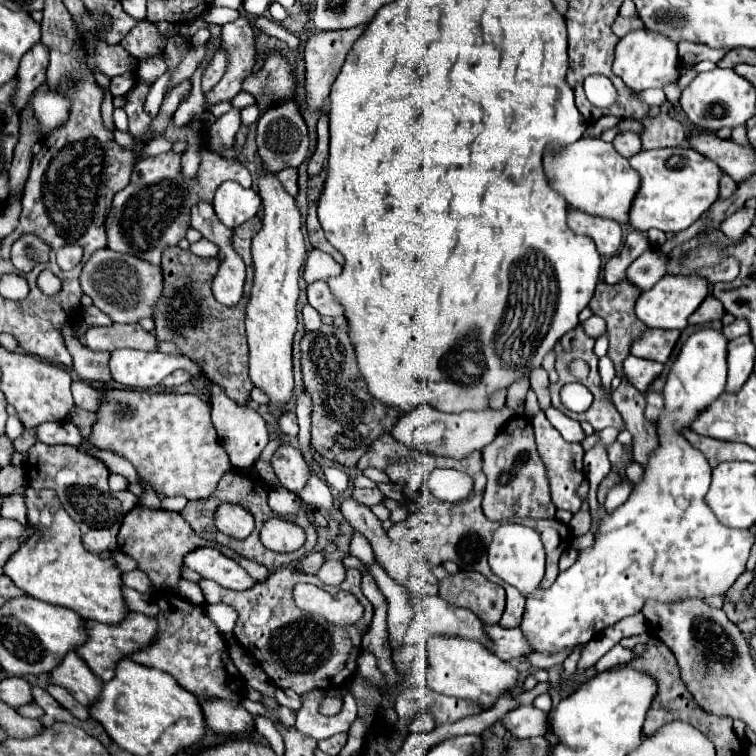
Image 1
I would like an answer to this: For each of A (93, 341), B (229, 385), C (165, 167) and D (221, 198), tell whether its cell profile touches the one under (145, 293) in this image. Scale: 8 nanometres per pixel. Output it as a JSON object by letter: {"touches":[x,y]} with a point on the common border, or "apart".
{"A":{"touches":[125,323]},"B":{"touches":[162,291]},"C":{"touches":[133,255]},"D":"apart"}

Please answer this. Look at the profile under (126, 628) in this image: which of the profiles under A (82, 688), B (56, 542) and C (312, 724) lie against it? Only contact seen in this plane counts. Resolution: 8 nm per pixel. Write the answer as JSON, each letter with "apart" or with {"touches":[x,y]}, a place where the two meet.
{"A":{"touches":[89,667]},"B":{"touches":[109,624]},"C":"apart"}

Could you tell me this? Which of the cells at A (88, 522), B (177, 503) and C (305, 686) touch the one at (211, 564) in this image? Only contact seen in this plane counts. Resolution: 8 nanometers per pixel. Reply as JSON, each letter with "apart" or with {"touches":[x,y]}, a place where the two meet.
{"A":"apart","B":"apart","C":{"touches":[226,587]}}

